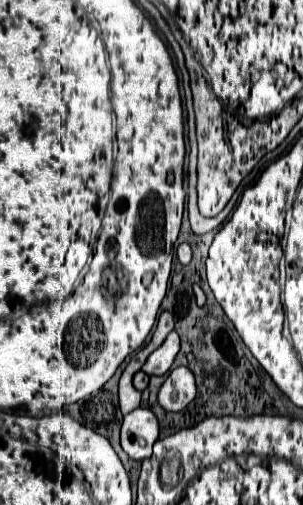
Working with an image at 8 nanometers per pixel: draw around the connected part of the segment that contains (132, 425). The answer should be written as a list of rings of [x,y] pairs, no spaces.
[[[136,408],[124,416],[120,440],[122,450],[132,460],[144,460],[152,456],[152,444],[158,440],[158,420],[148,408]]]

